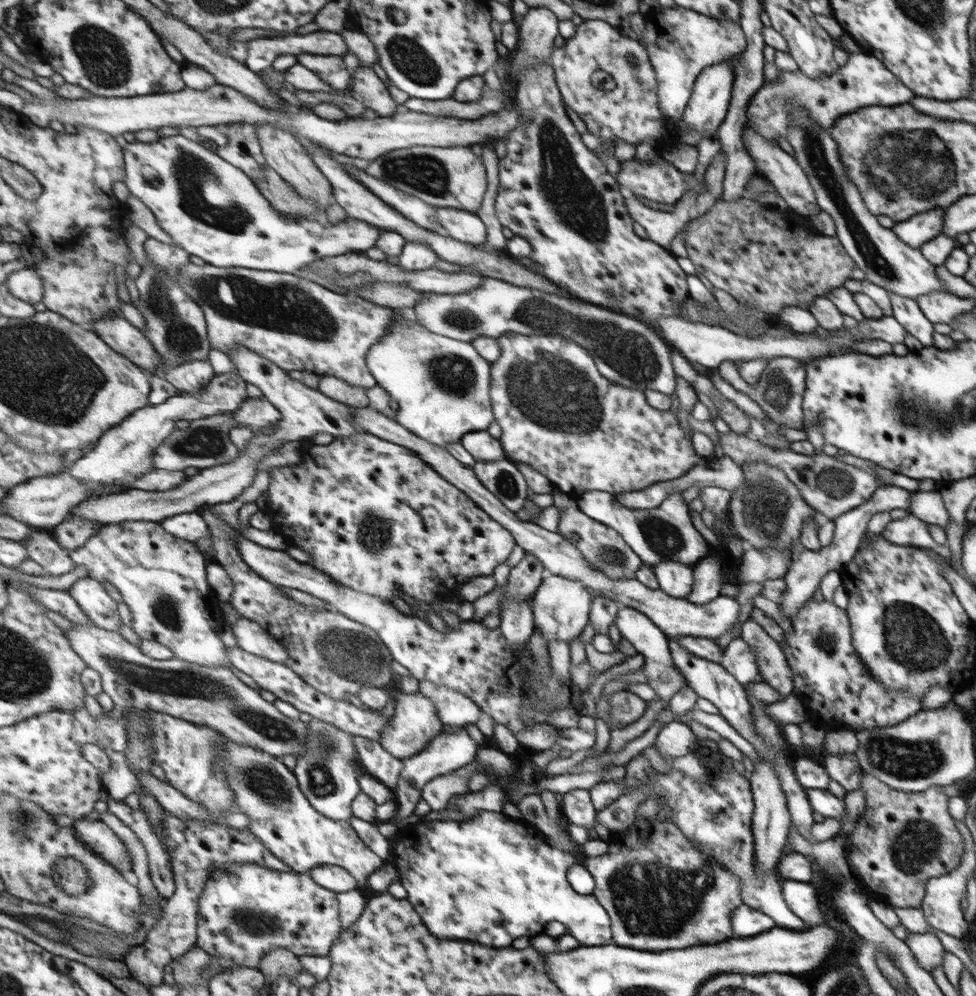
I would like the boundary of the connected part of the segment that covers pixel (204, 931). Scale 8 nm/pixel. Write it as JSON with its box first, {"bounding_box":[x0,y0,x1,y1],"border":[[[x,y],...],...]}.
{"bounding_box":[197,861,343,969],"border":[[[239,861],[208,876],[199,902],[197,945],[214,957],[230,959],[238,967],[260,969],[263,957],[275,949],[291,950],[299,956],[327,956],[343,933],[338,893],[317,884],[309,872],[278,871],[257,863]]]}

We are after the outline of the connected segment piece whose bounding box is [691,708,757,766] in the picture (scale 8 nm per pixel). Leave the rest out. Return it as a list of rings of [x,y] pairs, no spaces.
[[[697,708],[691,711],[693,712],[692,720],[696,720],[703,724],[703,726],[716,729],[722,738],[731,742],[754,766],[757,760],[756,750],[721,715],[715,716],[701,712]]]

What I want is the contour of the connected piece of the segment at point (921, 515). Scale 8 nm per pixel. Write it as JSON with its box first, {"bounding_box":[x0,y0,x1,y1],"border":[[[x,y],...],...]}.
{"bounding_box":[908,490,948,529],"border":[[[936,490],[930,492],[913,491],[908,509],[910,514],[926,524],[935,524],[944,529],[948,523],[947,511]]]}

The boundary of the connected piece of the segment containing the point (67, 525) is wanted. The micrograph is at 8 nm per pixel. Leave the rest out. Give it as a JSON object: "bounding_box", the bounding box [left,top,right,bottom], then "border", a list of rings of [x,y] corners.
{"bounding_box":[51,516,102,554],"border":[[[71,516],[51,530],[54,539],[70,554],[81,548],[92,537],[102,522],[87,520],[80,516]]]}

